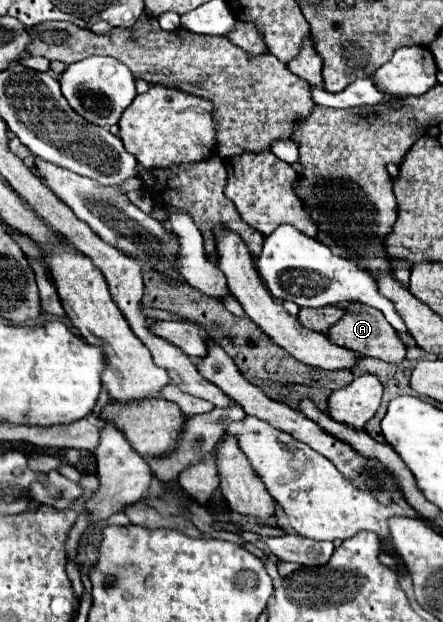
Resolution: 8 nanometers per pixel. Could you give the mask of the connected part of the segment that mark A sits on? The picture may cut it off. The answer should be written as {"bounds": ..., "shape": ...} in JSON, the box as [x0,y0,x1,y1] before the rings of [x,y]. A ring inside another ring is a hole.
{"bounds":[327,303,407,365],"shape":[[[351,303],[345,309],[347,309],[347,313],[343,315],[343,319],[339,319],[337,325],[333,325],[329,335],[327,335],[335,345],[341,345],[341,347],[347,347],[347,349],[351,349],[351,351],[355,351],[359,355],[375,357],[375,359],[395,363],[395,365],[399,365],[405,359],[407,347],[399,339],[397,331],[385,321],[381,311],[377,311],[377,309],[369,307],[369,305],[359,305],[359,303]]]}

